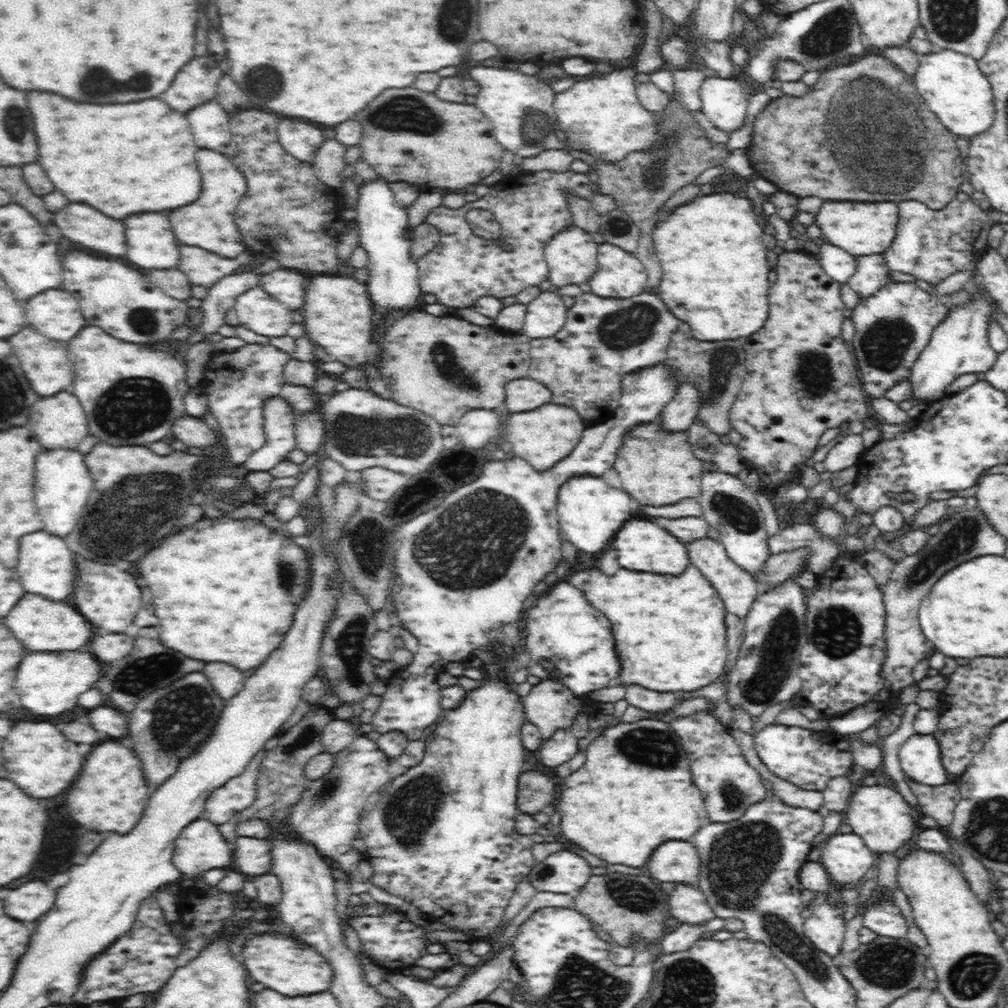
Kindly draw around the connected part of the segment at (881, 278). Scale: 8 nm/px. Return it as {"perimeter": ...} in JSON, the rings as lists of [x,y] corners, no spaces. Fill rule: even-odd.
{"perimeter":[[[883,255],[861,256],[856,259],[854,272],[847,278],[847,283],[859,292],[859,298],[868,298],[892,282],[885,277],[888,271]]]}

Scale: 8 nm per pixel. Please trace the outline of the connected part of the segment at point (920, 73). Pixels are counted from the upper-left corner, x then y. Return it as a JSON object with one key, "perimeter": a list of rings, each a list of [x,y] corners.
{"perimeter":[[[939,50],[938,52],[928,52],[928,54],[918,54],[918,64],[913,74],[915,90],[922,96],[923,103],[927,105],[932,114],[936,112],[936,118],[950,132],[962,134],[962,136],[972,136],[986,130],[992,120],[994,120],[993,92],[989,80],[985,73],[981,71],[974,57],[963,55],[960,52]]]}

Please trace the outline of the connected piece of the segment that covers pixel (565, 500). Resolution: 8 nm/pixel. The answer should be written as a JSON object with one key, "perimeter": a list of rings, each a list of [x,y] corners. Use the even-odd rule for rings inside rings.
{"perimeter":[[[574,476],[562,486],[557,498],[559,530],[580,550],[598,552],[610,542],[606,536],[616,534],[618,526],[623,526],[624,520],[630,518],[634,508],[632,500],[623,489],[610,486],[601,476]]]}

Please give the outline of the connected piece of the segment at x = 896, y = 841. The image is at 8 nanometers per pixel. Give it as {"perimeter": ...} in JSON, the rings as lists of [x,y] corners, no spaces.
{"perimeter":[[[859,783],[855,786],[844,815],[845,820],[848,820],[848,824],[852,826],[854,834],[862,838],[869,850],[894,850],[914,834],[914,822],[910,811],[910,805],[902,793],[892,787],[891,783],[874,785]]]}

